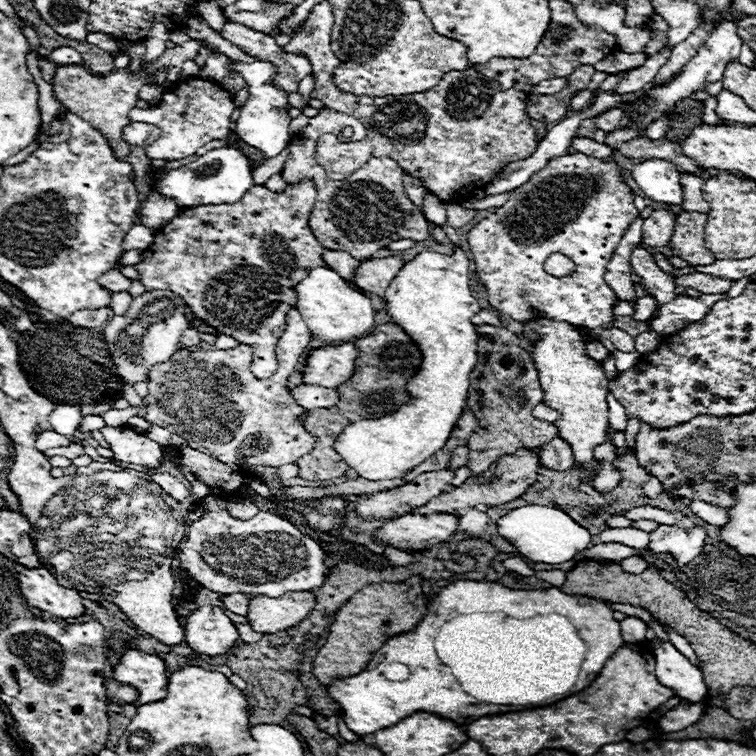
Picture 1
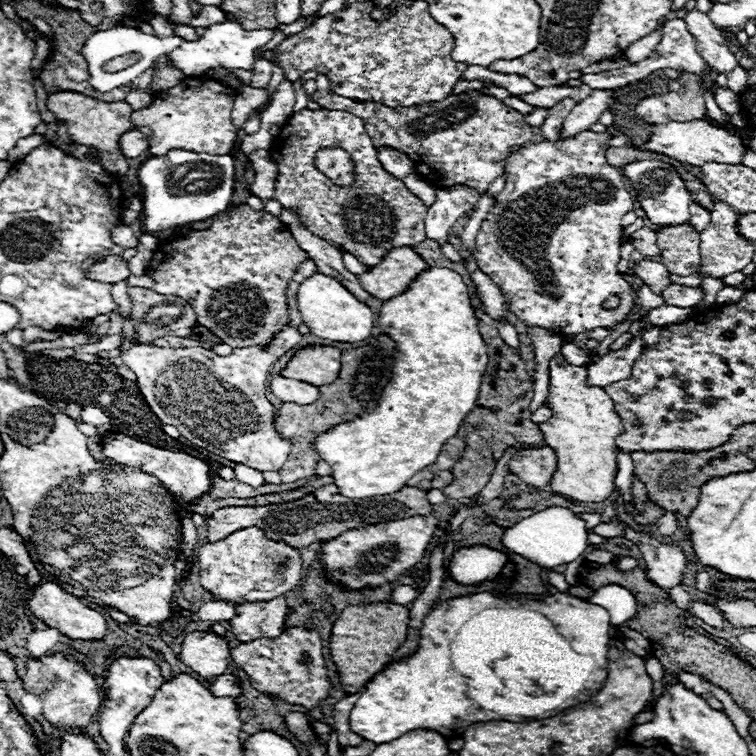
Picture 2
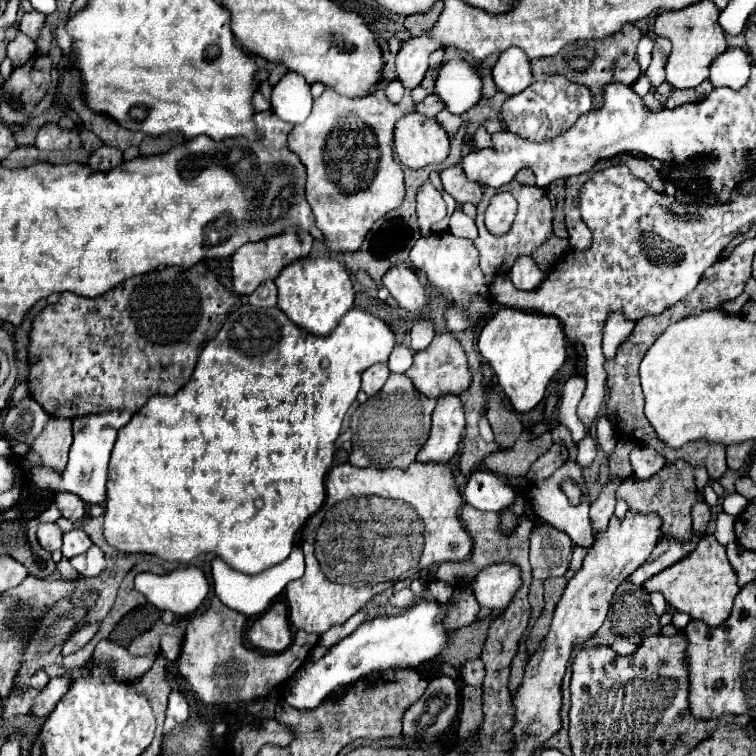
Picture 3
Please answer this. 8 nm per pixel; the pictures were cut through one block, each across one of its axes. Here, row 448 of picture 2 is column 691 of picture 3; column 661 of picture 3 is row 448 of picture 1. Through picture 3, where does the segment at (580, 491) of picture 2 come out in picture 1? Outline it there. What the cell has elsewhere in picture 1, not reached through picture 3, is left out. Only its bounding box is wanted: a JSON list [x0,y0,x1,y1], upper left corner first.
[526,316,608,464]

